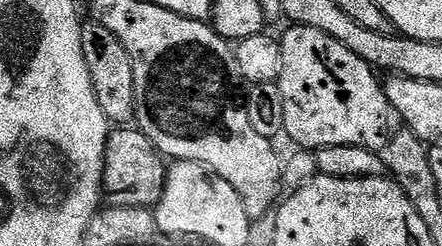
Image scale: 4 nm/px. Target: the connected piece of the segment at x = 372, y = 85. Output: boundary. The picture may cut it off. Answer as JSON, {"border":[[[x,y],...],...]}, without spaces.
{"border":[[[291,25],[284,31],[279,41],[281,47],[281,71],[277,82],[281,91],[281,99],[285,101],[285,123],[283,133],[296,141],[296,146],[304,150],[318,151],[334,145],[352,145],[353,147],[382,150],[389,138],[387,116],[393,110],[387,103],[387,96],[381,81],[378,81],[376,70],[366,65],[349,47],[337,43],[325,31],[317,31],[317,27]]]}

